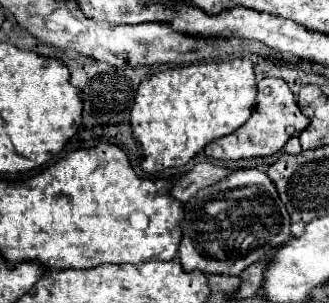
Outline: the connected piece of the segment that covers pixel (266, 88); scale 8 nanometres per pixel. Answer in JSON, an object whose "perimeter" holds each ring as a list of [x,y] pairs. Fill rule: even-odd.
{"perimeter":[[[265,77],[257,83],[257,105],[245,125],[235,133],[219,137],[205,147],[205,155],[213,159],[249,159],[273,155],[283,149],[285,141],[293,135],[299,135],[309,125],[309,119],[299,111],[295,95],[289,91],[287,83],[277,77]]]}

